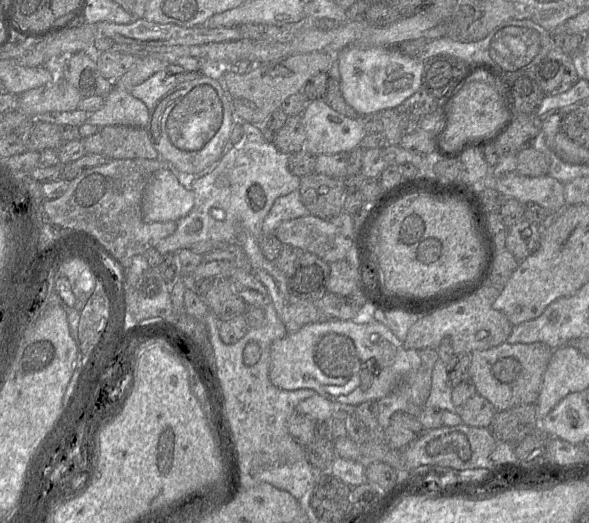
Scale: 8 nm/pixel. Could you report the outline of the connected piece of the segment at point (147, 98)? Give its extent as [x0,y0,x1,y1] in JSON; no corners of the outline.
[131,64,210,119]

